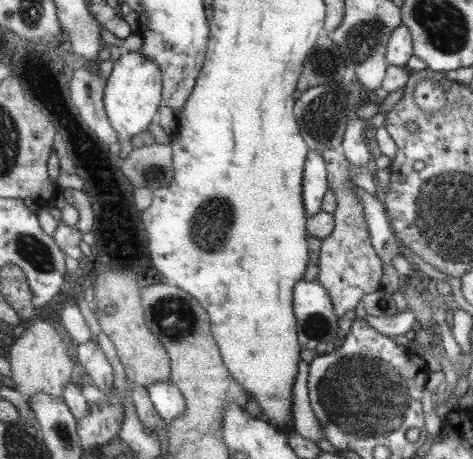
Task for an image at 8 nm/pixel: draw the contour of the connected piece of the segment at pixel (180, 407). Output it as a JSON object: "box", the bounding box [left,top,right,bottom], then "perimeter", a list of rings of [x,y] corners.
{"box":[147,381,186,422],"perimeter":[[[172,381],[151,384],[147,390],[154,408],[165,422],[179,419],[186,414],[186,397]]]}

